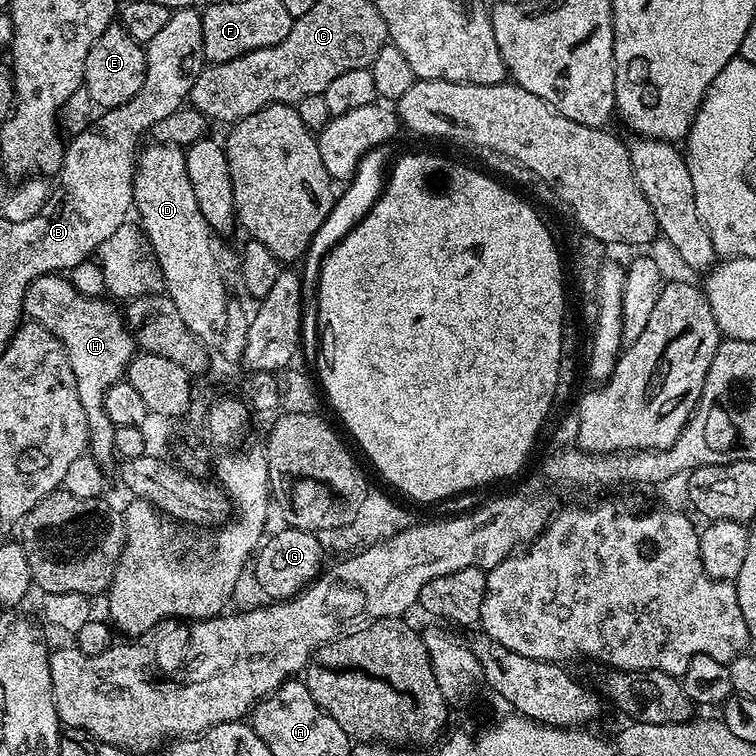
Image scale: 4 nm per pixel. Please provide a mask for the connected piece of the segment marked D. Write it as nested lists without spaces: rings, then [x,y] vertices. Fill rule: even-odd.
[[[152,142],[149,145],[145,152],[139,153],[136,177],[132,180],[134,212],[140,215],[138,224],[142,235],[160,268],[163,291],[178,306],[178,315],[190,326],[190,332],[212,346],[215,340],[217,343],[221,339],[230,303],[216,261],[216,248],[212,245],[214,233],[206,218],[202,218],[202,210],[198,210],[185,149],[174,144]]]

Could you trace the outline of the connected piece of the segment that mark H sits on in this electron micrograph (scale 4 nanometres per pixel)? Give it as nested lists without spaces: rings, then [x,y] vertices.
[[[64,274],[39,276],[26,290],[26,298],[24,299],[24,316],[31,318],[37,324],[41,324],[46,330],[50,330],[50,334],[54,334],[54,338],[58,338],[64,344],[70,362],[70,370],[74,370],[74,378],[78,386],[78,398],[82,402],[82,410],[86,410],[88,448],[91,456],[106,470],[113,467],[112,460],[117,459],[117,454],[114,446],[116,425],[110,422],[110,418],[106,414],[104,399],[112,386],[117,384],[119,380],[125,379],[132,357],[138,352],[133,333],[130,331],[121,309],[119,307],[116,309],[111,303],[115,304],[108,298],[82,294],[73,286],[71,279]]]

